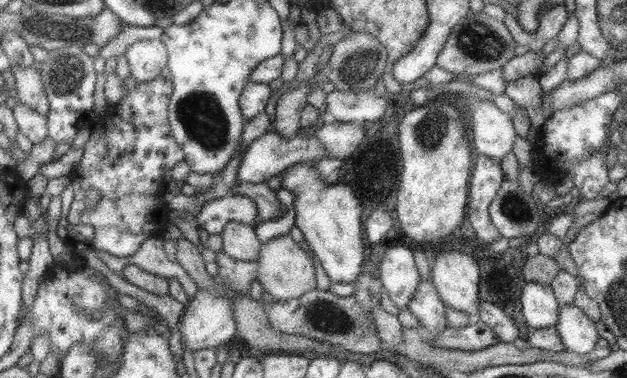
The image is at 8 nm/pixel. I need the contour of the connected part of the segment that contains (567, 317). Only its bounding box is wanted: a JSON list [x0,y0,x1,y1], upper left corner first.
[554,303,604,355]

